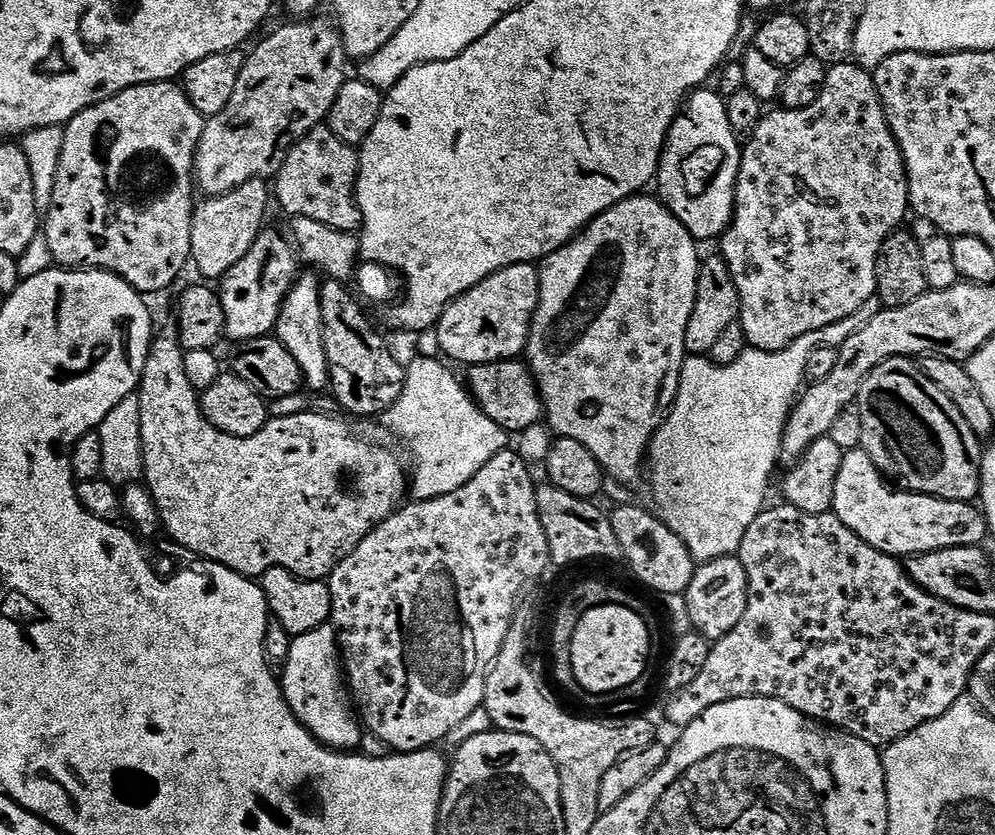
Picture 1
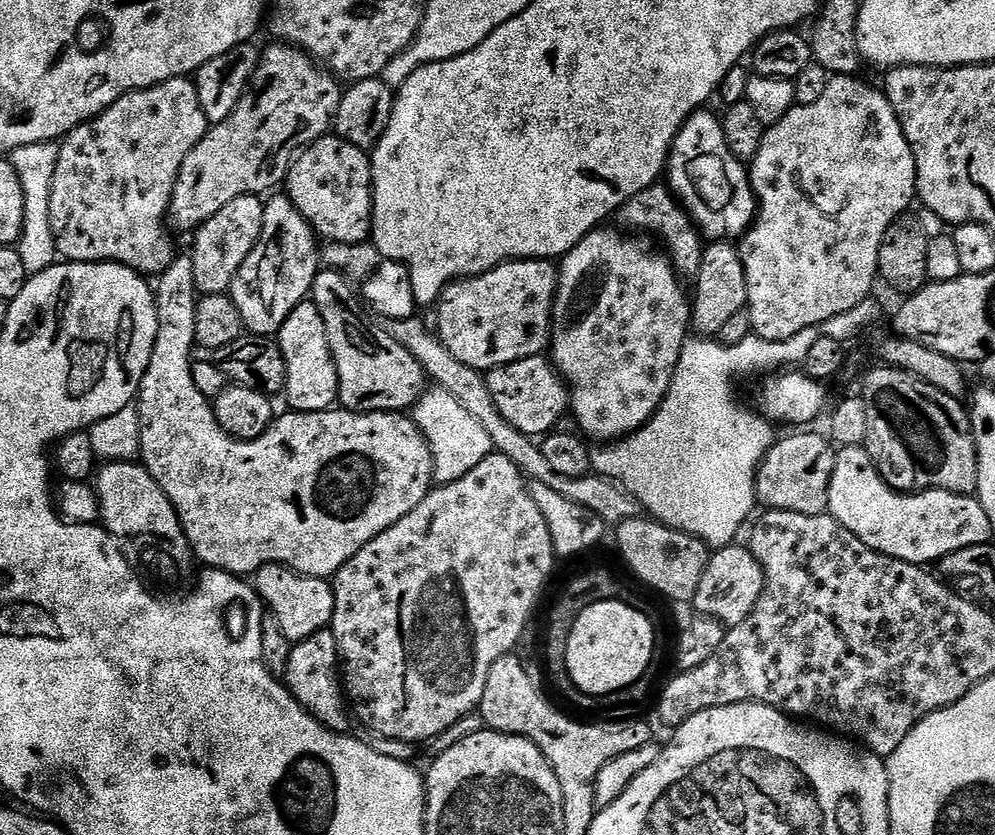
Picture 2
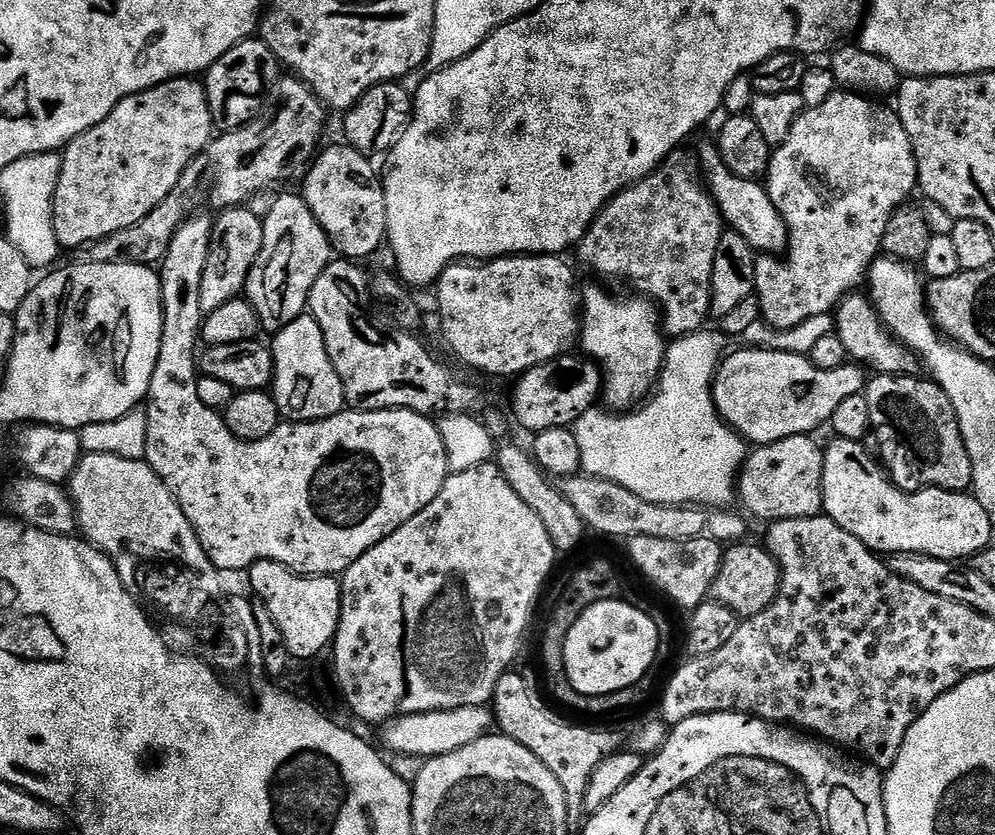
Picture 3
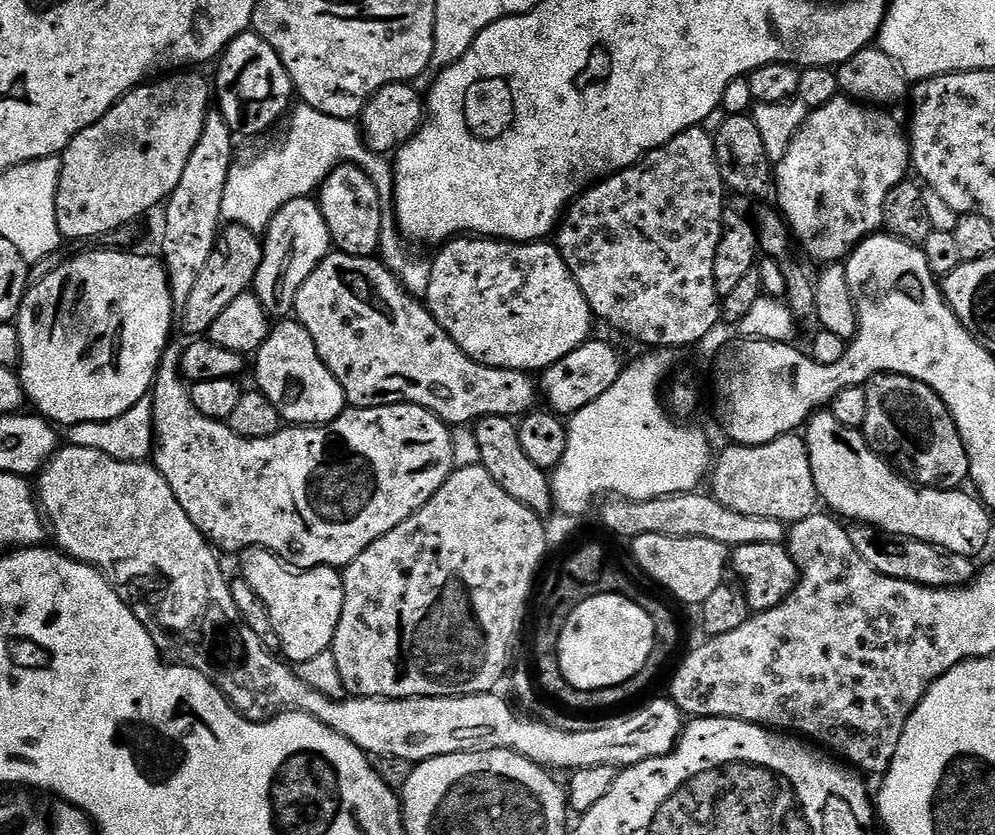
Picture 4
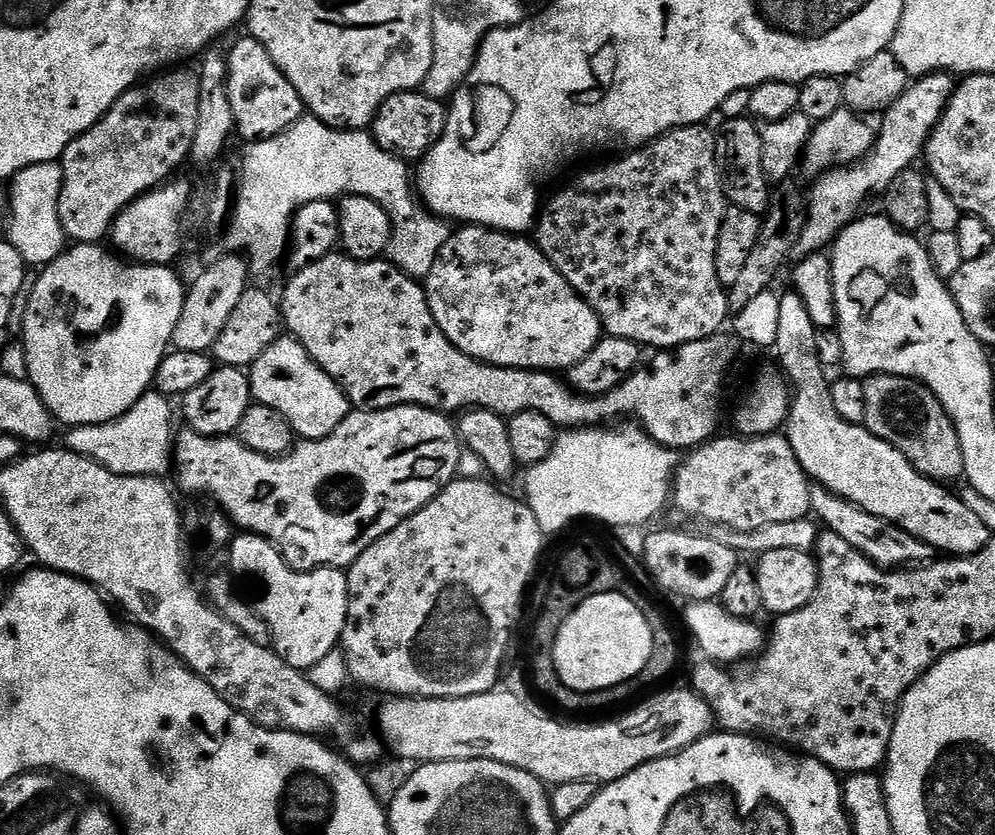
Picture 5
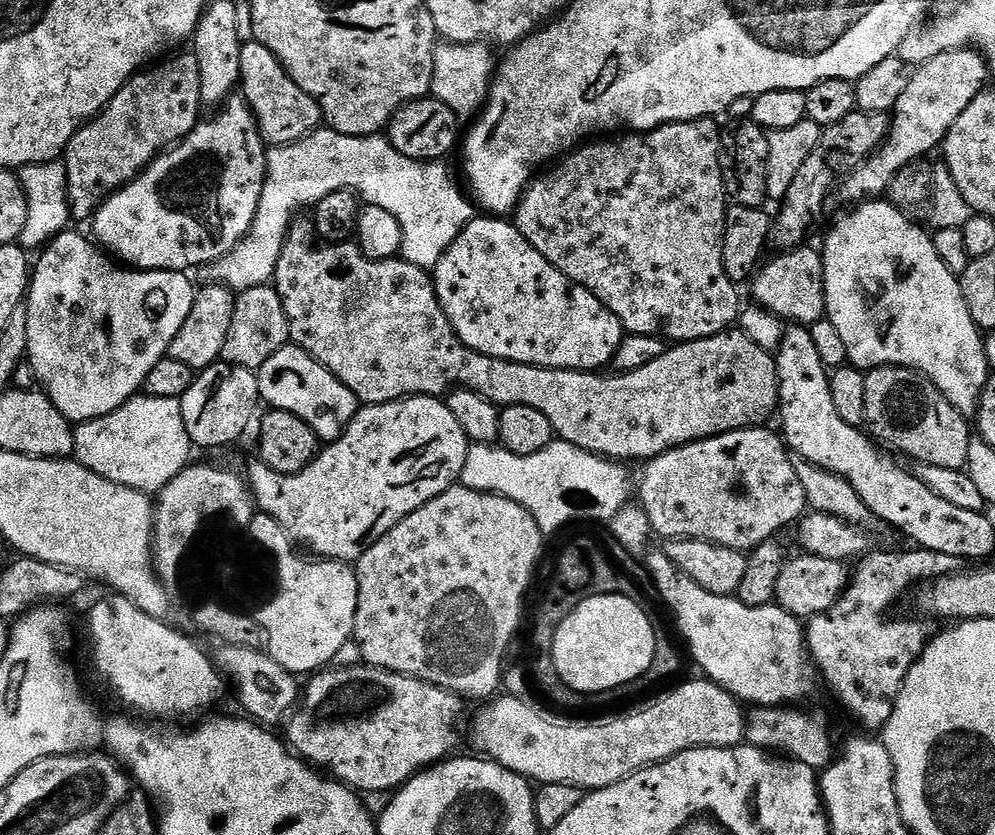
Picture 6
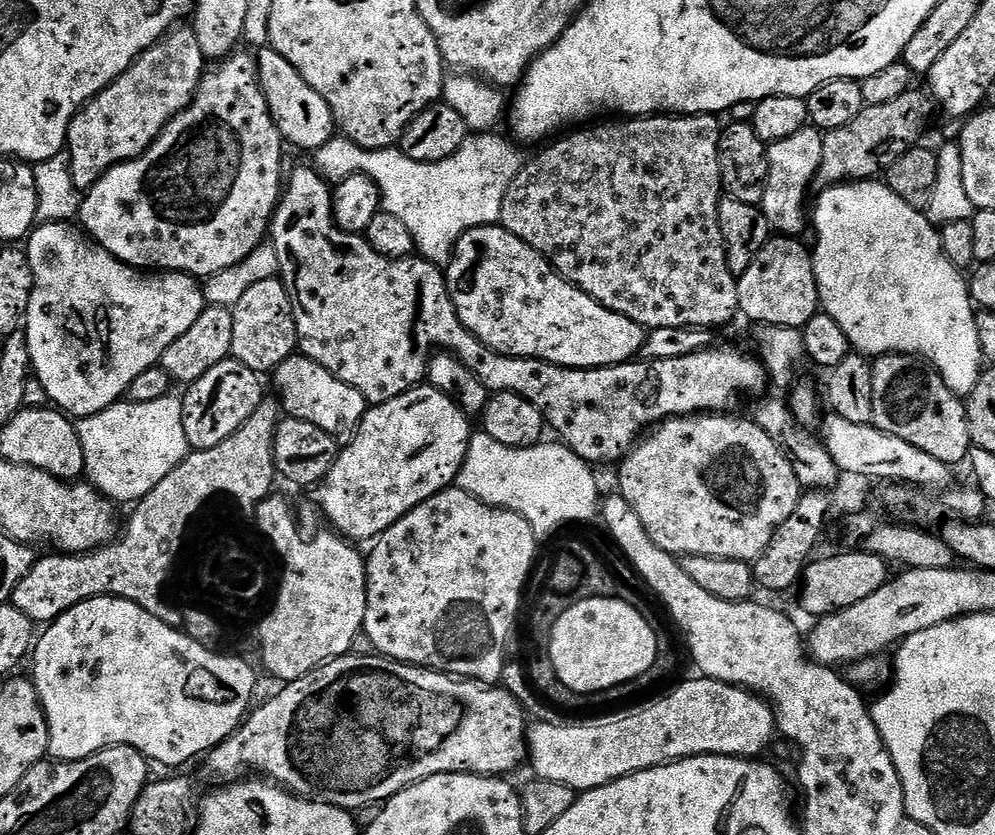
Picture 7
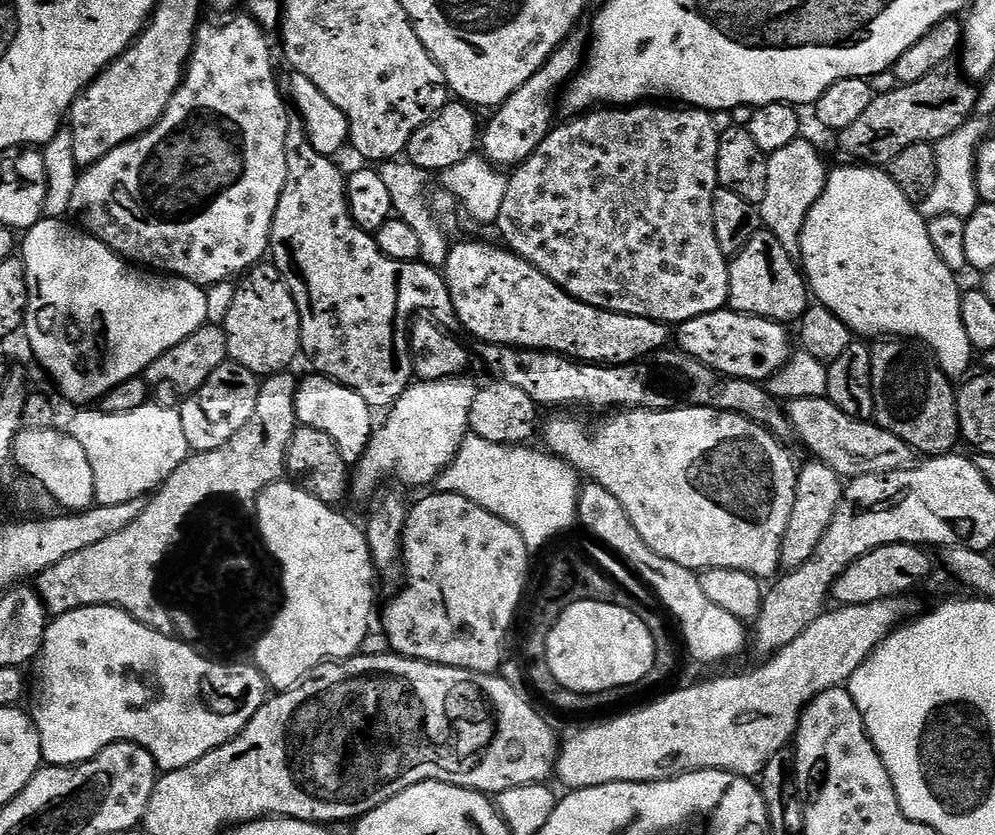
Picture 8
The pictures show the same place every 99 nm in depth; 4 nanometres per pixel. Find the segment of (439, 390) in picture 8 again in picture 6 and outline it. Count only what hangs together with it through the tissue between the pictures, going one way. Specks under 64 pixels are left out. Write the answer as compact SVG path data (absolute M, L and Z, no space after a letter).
M407 396L404 400L361 407L341 436L321 447L310 466L299 474L278 474L256 462L246 476L257 509L287 528L297 545L305 544L312 551L309 553L326 560L355 562L402 518L414 514L414 510L459 481L469 447L468 435L443 399Z

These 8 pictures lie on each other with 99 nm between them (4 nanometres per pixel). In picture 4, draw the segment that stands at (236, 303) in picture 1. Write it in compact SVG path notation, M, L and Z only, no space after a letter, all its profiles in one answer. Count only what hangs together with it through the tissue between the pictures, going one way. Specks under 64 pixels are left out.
M303 196L288 202L272 219L263 237L264 253L258 266L254 291L269 317L288 318L293 315L302 284L333 251L332 235L326 226L319 203Z

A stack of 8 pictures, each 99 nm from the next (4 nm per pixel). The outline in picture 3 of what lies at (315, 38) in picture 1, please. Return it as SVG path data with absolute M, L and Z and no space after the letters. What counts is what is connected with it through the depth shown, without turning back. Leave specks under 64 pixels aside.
M281 79L264 111L245 128L220 132L206 149L208 160L192 160L182 178L178 178L178 186L174 186L142 222L104 239L84 243L74 250L75 261L79 264L157 265L164 259L178 226L189 216L199 213L207 200L215 210L247 205L253 196L265 191L263 188L286 179L295 164L307 165L324 132L324 112L326 105L301 80Z

